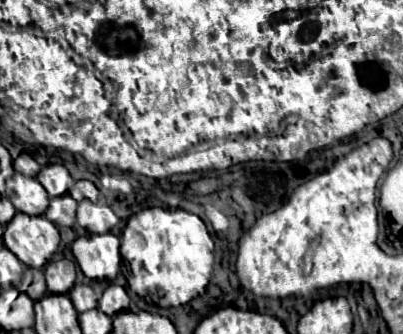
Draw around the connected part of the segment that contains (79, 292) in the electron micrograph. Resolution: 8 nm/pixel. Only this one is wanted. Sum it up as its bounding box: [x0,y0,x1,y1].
[69,285,97,313]

